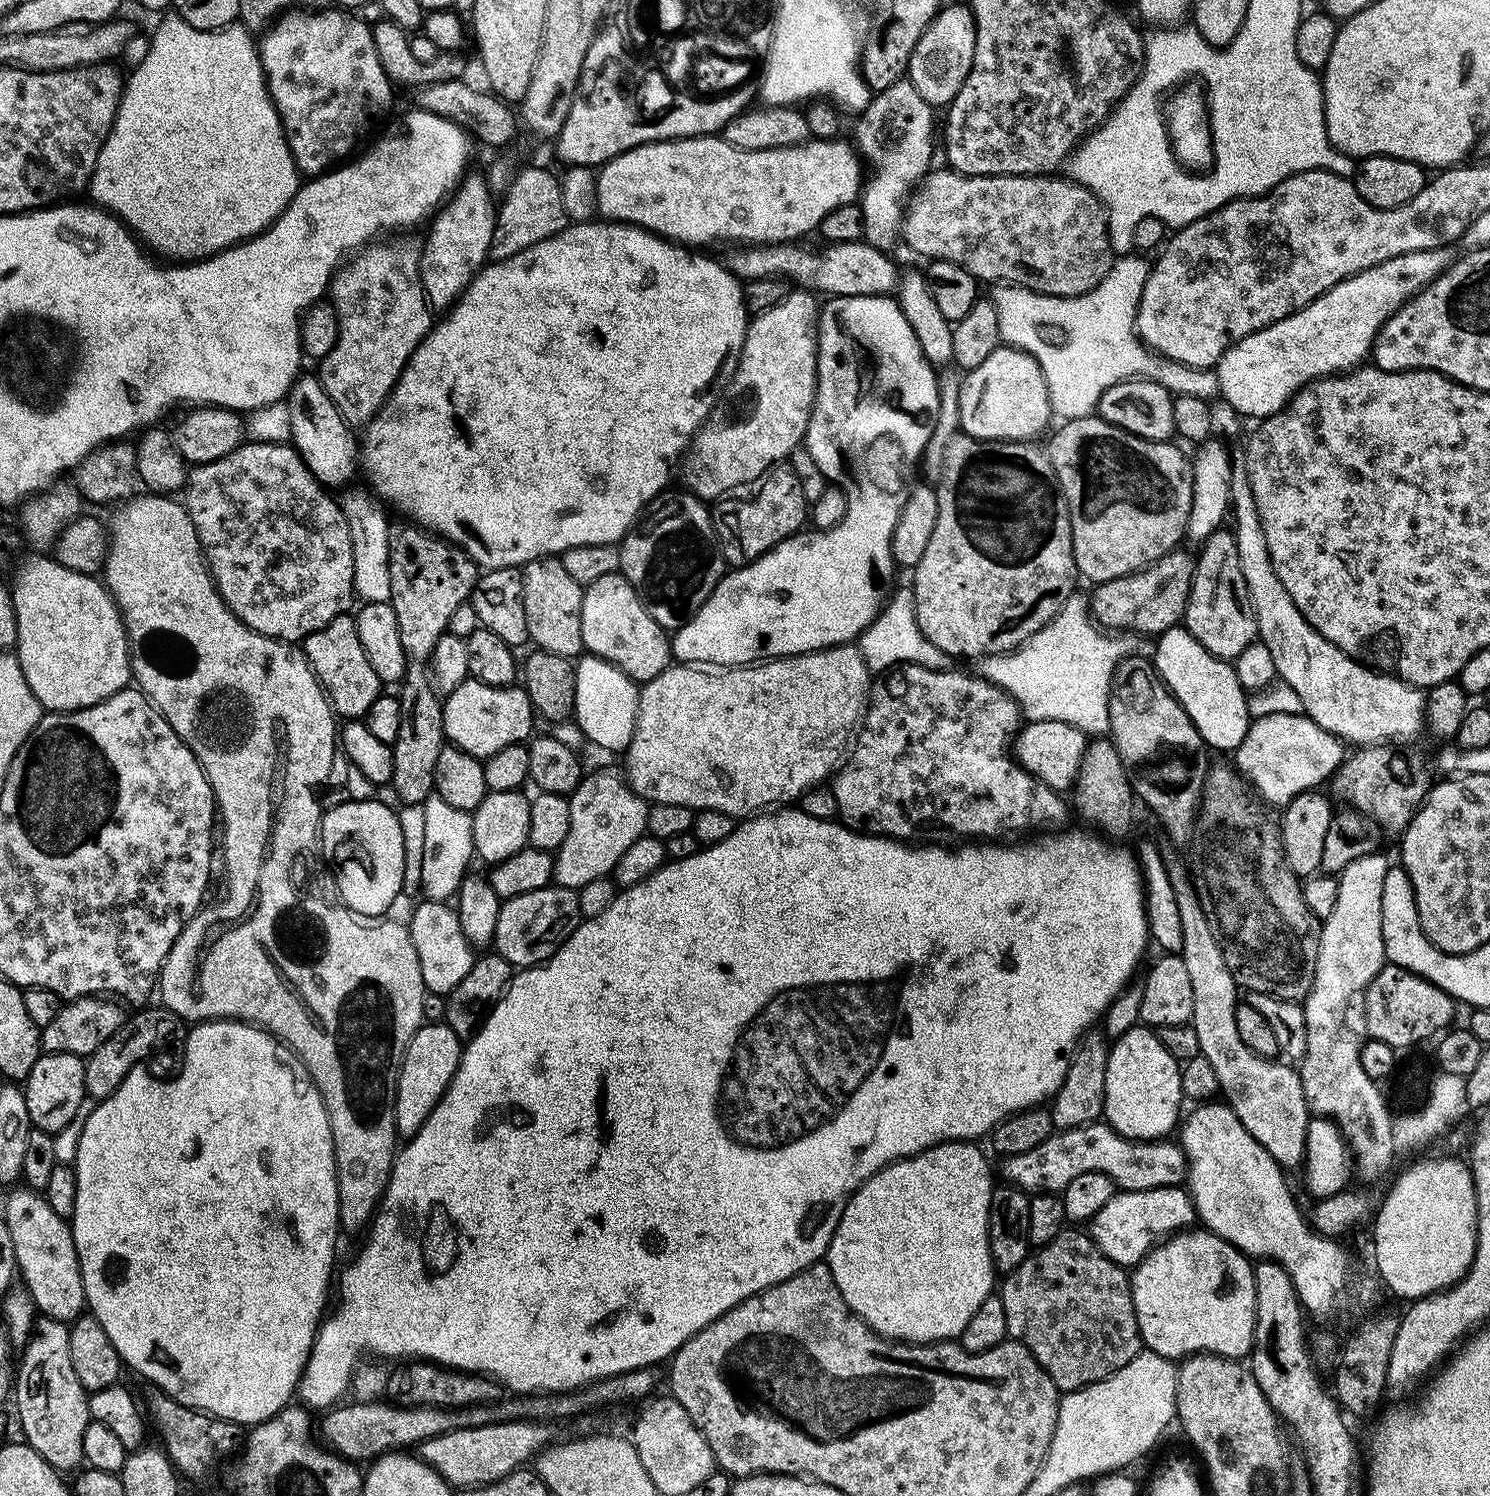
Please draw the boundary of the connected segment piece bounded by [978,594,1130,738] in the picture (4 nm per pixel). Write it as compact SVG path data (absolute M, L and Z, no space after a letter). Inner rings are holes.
M1074 594L1062 606L1062 610L1042 630L1038 630L1025 644L1001 656L985 656L979 661L979 675L1008 696L1013 696L1021 713L1029 721L1057 720L1070 722L1070 726L1081 728L1089 737L1096 738L1108 732L1108 699L1112 689L1112 675L1121 659L1129 655L1130 648L1124 640L1111 640L1094 623L1090 615L1090 604L1080 594Z

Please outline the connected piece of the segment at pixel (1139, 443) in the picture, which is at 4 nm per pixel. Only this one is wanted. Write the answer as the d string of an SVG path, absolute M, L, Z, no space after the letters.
M1096 414L1064 420L1061 425L1050 443L1050 451L1060 491L1068 503L1077 573L1092 580L1093 585L1105 584L1114 578L1131 576L1173 551L1188 530L1194 498L1192 460L1184 457L1183 450L1175 448L1175 443L1135 436L1118 426L1110 426L1110 422Z

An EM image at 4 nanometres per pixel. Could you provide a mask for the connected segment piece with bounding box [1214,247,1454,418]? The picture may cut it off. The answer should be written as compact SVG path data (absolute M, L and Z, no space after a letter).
M1451 247L1432 248L1429 252L1411 252L1398 258L1390 258L1378 266L1370 266L1326 290L1314 302L1299 308L1294 314L1242 338L1231 344L1222 354L1214 369L1220 387L1220 396L1241 417L1267 418L1288 407L1288 401L1311 380L1322 376L1335 376L1365 363L1371 353L1372 343L1378 330L1400 309L1407 300L1419 294L1426 285L1434 283L1452 264Z

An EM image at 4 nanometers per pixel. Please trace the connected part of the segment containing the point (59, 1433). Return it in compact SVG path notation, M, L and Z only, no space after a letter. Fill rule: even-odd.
M40 1316L32 1325L32 1333L21 1351L24 1353L21 1356L19 1353L18 1363L14 1368L14 1400L16 1396L16 1416L20 1419L21 1430L24 1431L23 1443L33 1448L50 1467L61 1474L75 1473L85 1463L83 1438L90 1423L88 1415L90 1394L82 1386L82 1382L78 1382L78 1374L74 1374L68 1329L69 1325L63 1320Z

